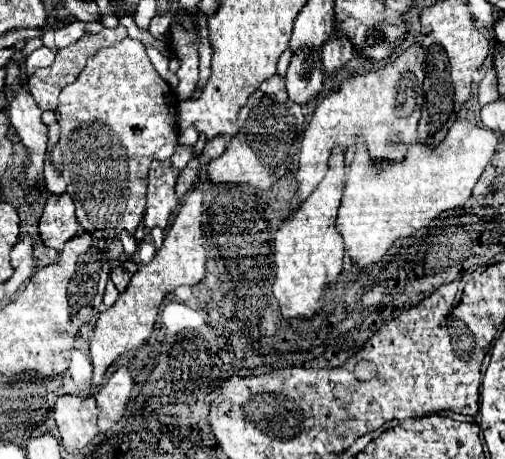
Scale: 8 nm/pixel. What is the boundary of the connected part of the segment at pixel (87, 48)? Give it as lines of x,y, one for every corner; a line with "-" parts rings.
120,23
114,29
102,29
100,33
86,33
72,47
60,49
56,53
54,63
44,67
44,89
42,91
36,89
36,85
40,85
40,83
34,83
34,89
32,89
32,83
28,83
30,85
30,93
34,97
42,95
42,99
34,99
38,103
38,107
44,109
44,111
46,109
54,111
56,105
58,105
60,89
66,87
72,81
76,81
76,77
82,71
86,59
90,55
94,55
96,51
104,49
104,47
116,45
124,37
126,37
126,27

